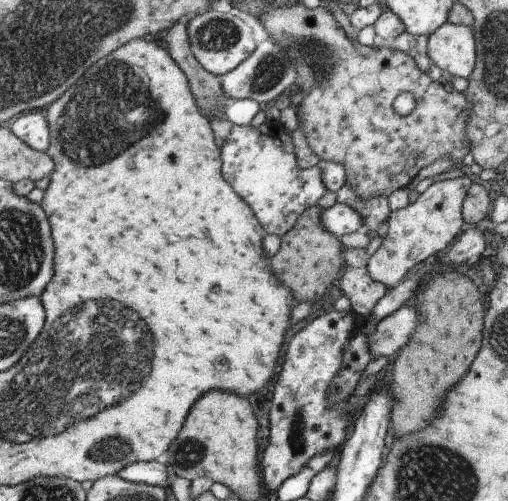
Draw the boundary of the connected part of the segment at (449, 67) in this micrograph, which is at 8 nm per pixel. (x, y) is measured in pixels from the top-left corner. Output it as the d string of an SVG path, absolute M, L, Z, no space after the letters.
M446 22L428 35L426 55L442 72L466 79L473 70L476 55L472 29Z

